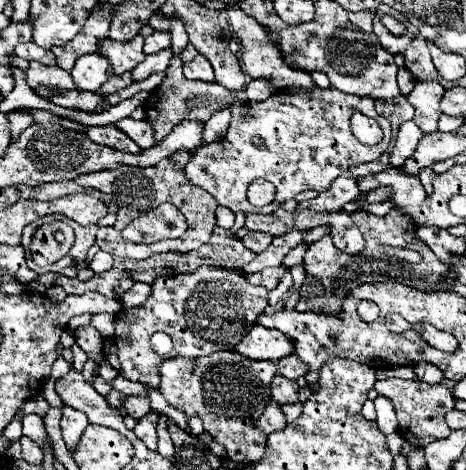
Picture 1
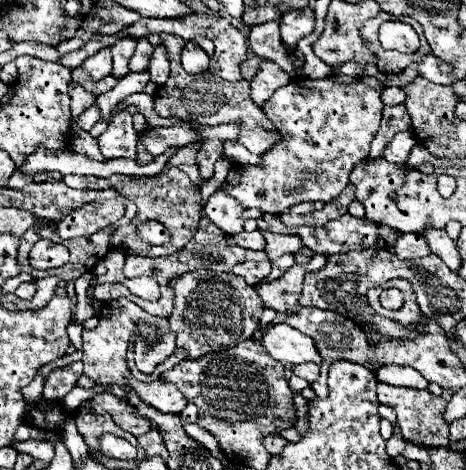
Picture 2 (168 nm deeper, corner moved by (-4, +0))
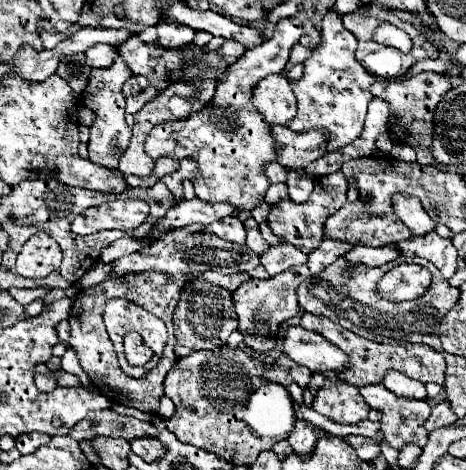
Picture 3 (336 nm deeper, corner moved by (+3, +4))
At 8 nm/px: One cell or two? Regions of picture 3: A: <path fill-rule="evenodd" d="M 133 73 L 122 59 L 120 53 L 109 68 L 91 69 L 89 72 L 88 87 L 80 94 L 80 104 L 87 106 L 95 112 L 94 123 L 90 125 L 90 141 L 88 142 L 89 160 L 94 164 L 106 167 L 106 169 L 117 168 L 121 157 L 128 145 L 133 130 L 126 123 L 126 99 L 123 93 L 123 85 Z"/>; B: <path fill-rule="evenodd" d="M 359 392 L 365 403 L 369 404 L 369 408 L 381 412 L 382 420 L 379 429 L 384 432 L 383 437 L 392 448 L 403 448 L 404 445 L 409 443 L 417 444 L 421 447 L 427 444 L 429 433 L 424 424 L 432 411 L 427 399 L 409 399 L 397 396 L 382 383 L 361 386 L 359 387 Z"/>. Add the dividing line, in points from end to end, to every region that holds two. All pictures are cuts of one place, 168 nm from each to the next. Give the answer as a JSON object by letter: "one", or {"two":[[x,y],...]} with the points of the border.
{"A":"one","B":"one"}

